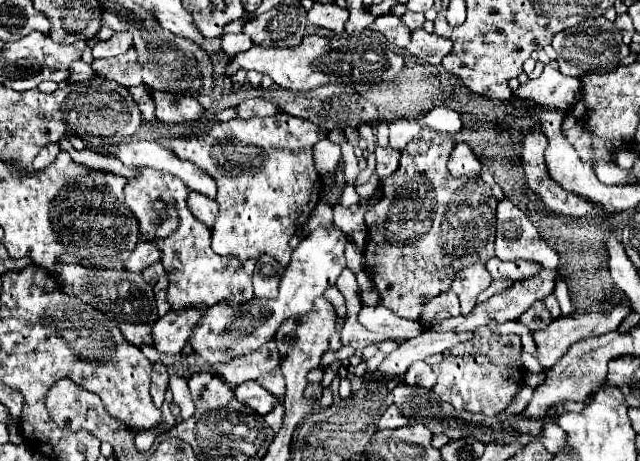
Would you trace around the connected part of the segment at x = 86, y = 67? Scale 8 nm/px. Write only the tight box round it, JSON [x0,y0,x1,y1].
[68,60,95,83]

